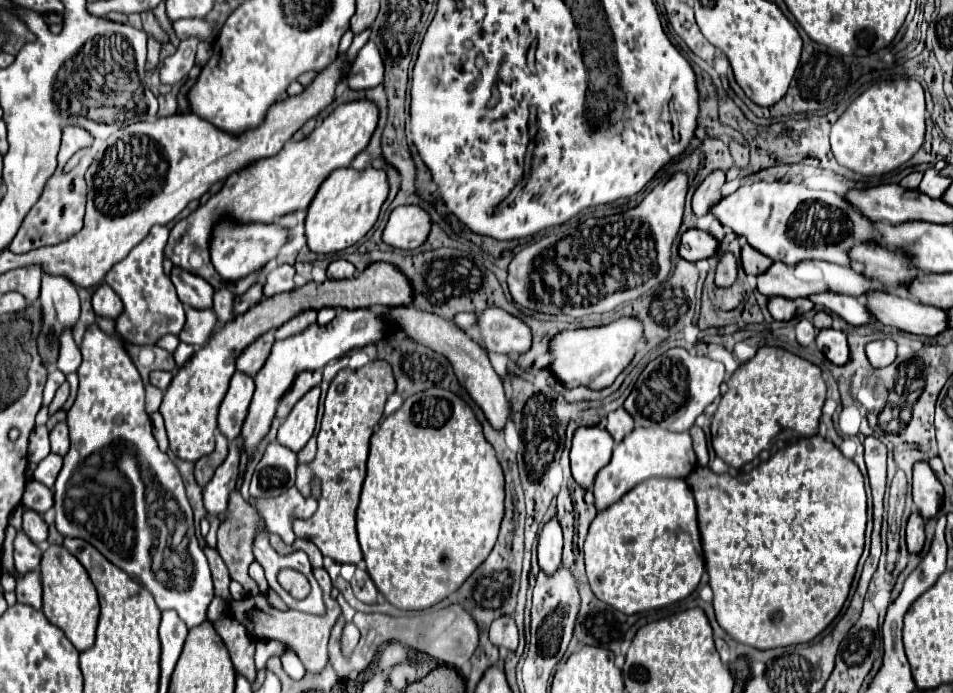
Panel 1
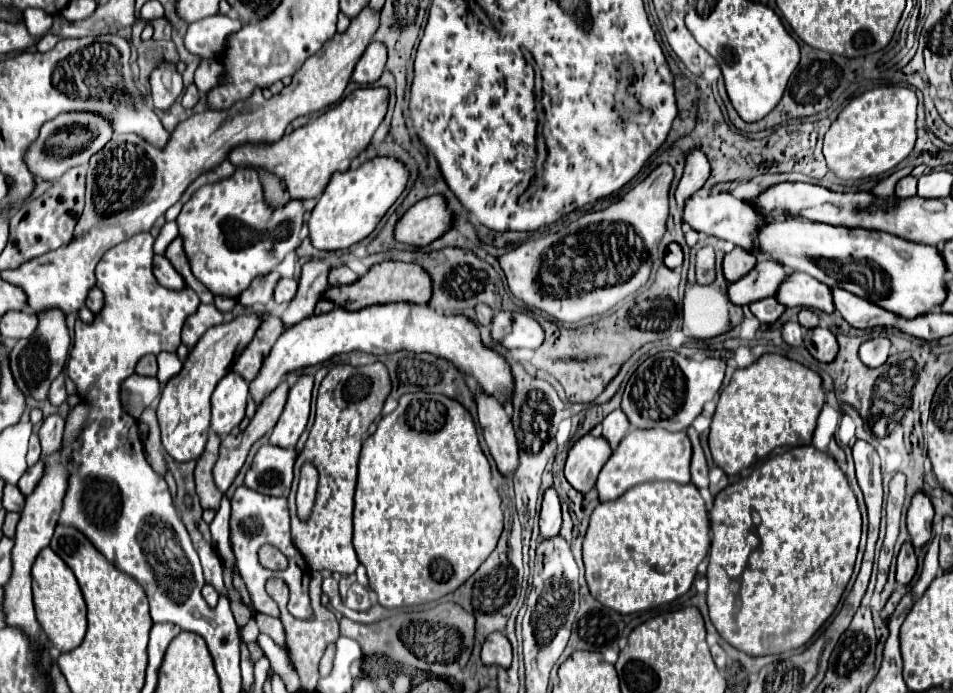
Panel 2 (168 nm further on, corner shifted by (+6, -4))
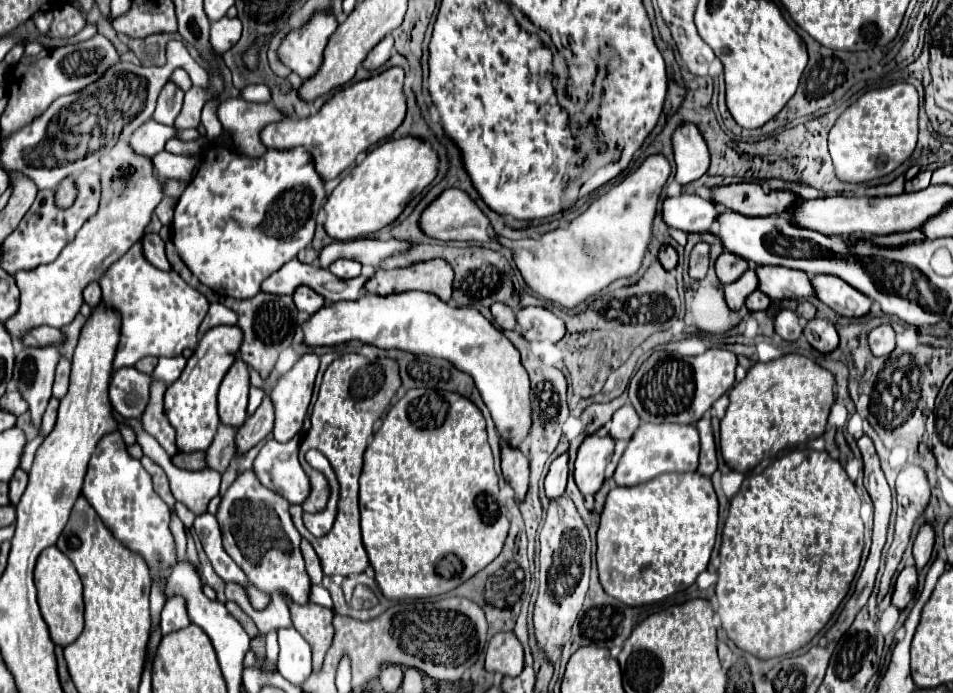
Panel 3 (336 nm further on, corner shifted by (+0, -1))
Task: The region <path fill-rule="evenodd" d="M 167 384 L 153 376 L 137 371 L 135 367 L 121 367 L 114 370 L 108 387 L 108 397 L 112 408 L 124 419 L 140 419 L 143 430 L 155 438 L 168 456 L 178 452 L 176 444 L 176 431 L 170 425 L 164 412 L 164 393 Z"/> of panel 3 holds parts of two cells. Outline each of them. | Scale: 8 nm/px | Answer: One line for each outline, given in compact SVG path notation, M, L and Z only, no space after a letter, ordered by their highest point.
M121 367L114 370L108 387L108 397L112 408L124 419L140 419L149 400L149 386L153 376L137 371L135 367Z
M152 378L149 386L149 400L140 418L143 430L149 436L155 438L168 456L173 456L178 452L176 444L176 431L170 425L164 412L164 393L167 384L159 379Z

